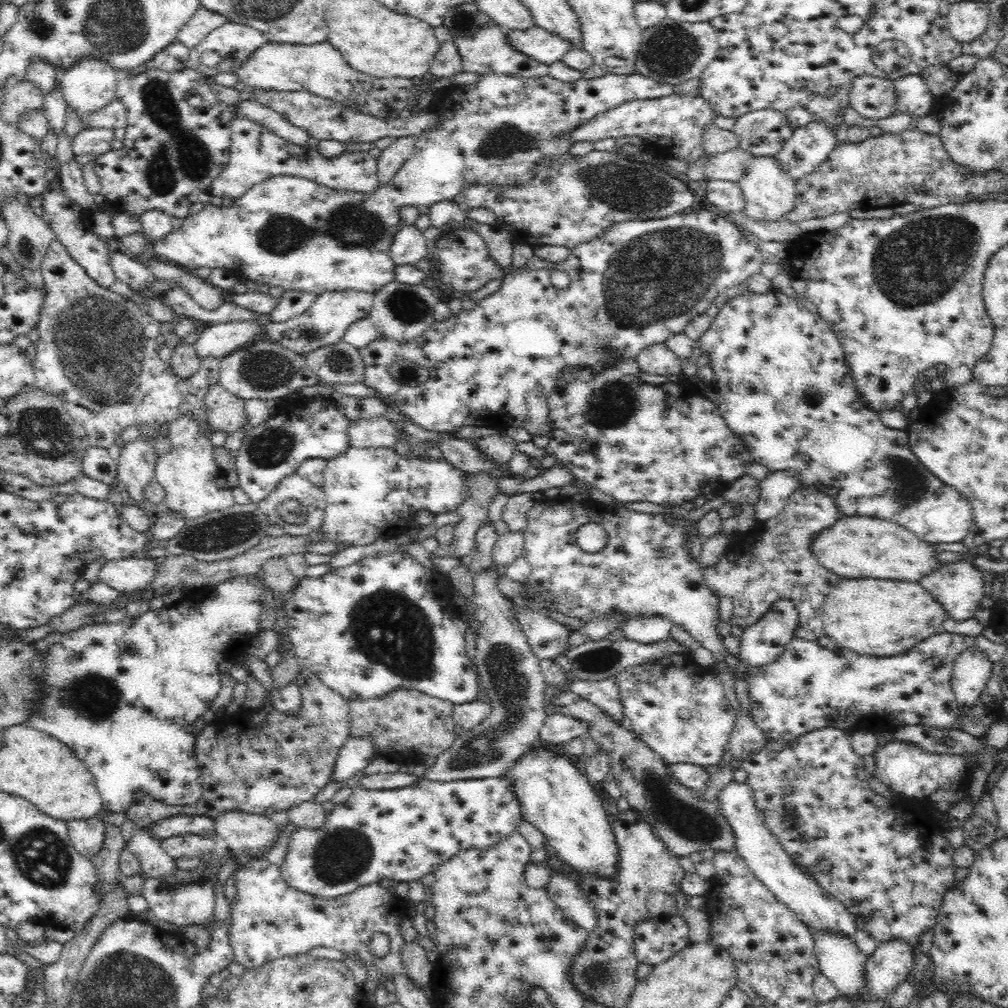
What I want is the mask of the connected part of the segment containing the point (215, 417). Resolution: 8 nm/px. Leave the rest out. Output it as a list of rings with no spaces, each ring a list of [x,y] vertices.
[[[220,384],[208,391],[204,404],[209,426],[216,432],[230,435],[248,424],[245,400],[230,394]]]

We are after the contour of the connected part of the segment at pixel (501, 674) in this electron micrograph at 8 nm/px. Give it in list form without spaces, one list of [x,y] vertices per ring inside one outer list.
[[[490,568],[480,569],[473,574],[474,586],[472,586],[472,607],[474,607],[474,621],[477,625],[476,636],[476,658],[474,666],[479,678],[483,698],[491,706],[490,717],[472,730],[459,731],[457,739],[450,750],[440,754],[436,758],[435,765],[427,770],[426,779],[450,782],[453,780],[478,780],[483,778],[496,778],[501,772],[515,760],[522,756],[539,735],[540,729],[548,716],[547,696],[549,689],[544,682],[544,677],[538,666],[538,659],[530,653],[530,647],[526,641],[524,631],[520,628],[518,621],[512,617],[508,599],[498,589],[497,578],[490,573]]]

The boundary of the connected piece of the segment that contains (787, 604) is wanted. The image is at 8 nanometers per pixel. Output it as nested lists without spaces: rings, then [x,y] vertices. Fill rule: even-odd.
[[[780,600],[763,620],[748,626],[740,637],[739,658],[747,667],[761,667],[780,657],[794,638],[798,612],[790,600]]]

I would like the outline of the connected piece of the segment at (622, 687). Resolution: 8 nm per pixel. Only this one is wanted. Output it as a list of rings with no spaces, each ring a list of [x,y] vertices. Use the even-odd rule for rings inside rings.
[[[690,653],[672,654],[616,673],[615,683],[623,716],[632,723],[635,736],[664,762],[693,764],[713,770],[721,766],[725,759],[729,760],[729,738],[738,715],[725,695],[720,677],[713,672],[712,667],[697,665]]]

